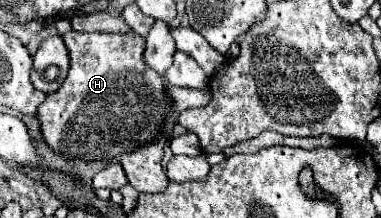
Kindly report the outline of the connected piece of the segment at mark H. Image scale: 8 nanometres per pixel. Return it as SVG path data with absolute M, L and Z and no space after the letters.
M68 31L62 39L70 51L70 71L66 83L62 83L56 93L50 93L36 111L46 143L66 157L94 161L120 159L122 153L132 151L138 143L146 143L146 139L152 139L160 131L160 123L166 117L166 99L162 99L162 87L166 85L160 75L154 75L154 71L142 63L144 37L134 31L126 35Z

